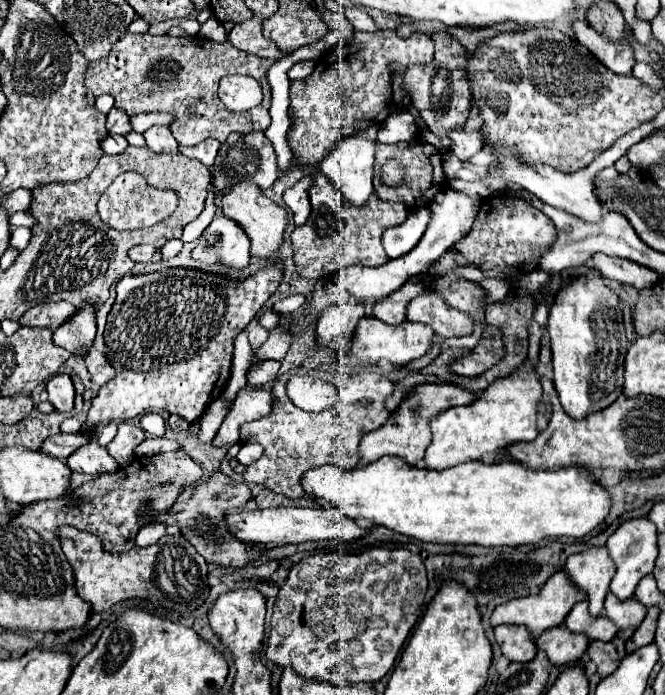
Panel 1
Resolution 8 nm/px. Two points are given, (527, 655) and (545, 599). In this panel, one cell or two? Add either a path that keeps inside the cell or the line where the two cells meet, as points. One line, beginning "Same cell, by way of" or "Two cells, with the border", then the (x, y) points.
Two cells, with the border (494, 627), (501, 625), (516, 625), (519, 627), (527, 627), (527, 629), (531, 632), (532, 638), (535, 639)

